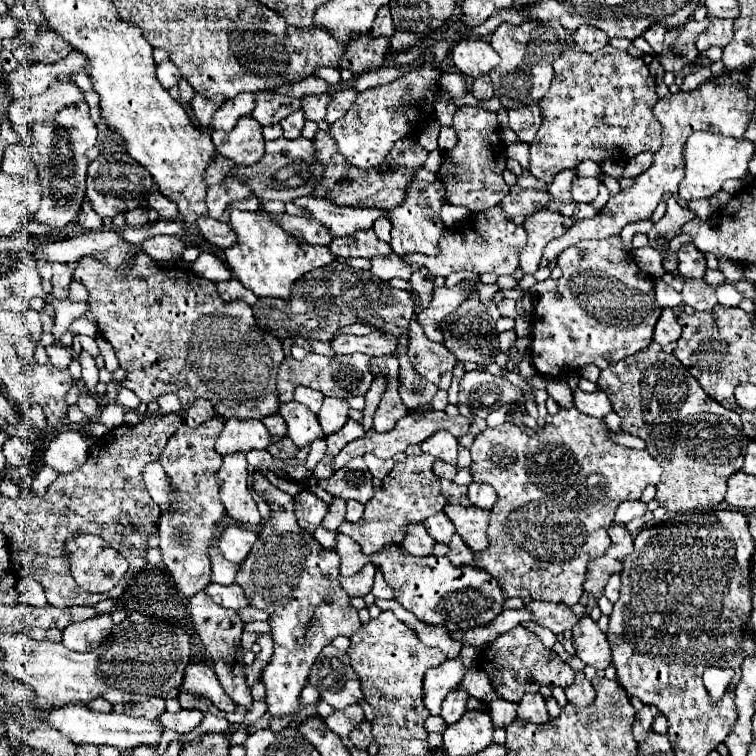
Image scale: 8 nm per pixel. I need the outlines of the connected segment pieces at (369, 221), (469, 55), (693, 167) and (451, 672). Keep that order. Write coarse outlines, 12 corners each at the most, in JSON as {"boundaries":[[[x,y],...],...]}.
{"boundaries":[[[327,198],[293,202],[331,228],[335,236],[369,230],[377,208],[339,208]],[[479,38],[451,50],[453,64],[471,78],[499,64],[491,44]],[[693,132],[679,196],[711,198],[743,178],[753,142]],[[459,658],[431,668],[423,680],[425,708],[439,716],[443,698],[463,680]]]}

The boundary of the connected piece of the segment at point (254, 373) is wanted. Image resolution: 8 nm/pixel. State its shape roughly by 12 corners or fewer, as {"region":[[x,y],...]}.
{"region":[[91,256],[123,388],[205,398],[225,420],[279,410],[279,338],[211,280]]}

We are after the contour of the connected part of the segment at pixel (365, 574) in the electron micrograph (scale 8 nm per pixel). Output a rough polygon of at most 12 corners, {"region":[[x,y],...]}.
{"region":[[365,566],[355,576],[339,582],[349,596],[373,590],[375,566]]}

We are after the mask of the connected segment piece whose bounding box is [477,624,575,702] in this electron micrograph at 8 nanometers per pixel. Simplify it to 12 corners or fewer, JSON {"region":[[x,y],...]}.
{"region":[[523,624],[481,650],[495,694],[567,688],[571,666]]}

